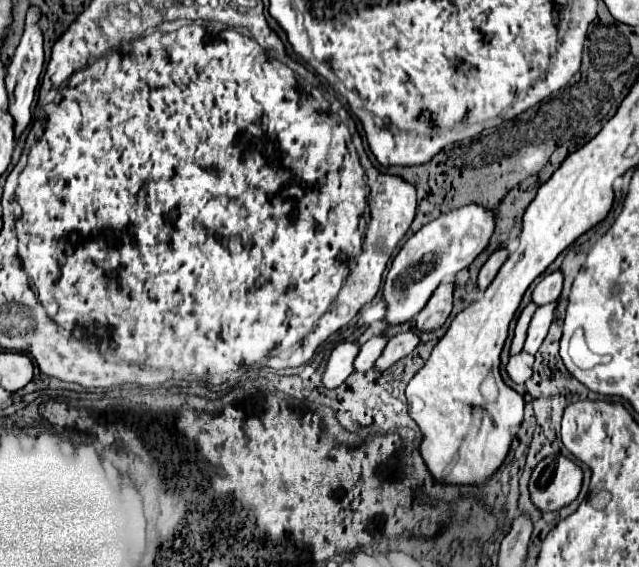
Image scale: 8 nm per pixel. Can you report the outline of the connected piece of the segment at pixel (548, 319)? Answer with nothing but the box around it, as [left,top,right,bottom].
[524,303,556,355]

